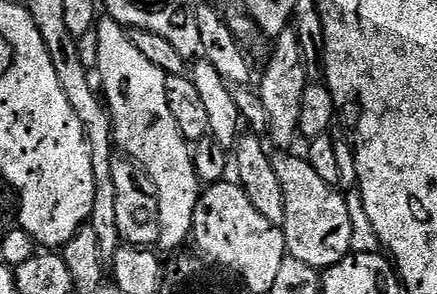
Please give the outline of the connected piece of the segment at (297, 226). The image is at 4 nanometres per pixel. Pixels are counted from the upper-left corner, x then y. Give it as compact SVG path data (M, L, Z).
M284 152L272 159L274 172L278 172L278 180L284 185L286 196L286 220L283 225L286 250L294 260L302 260L323 272L353 253L352 237L356 230L352 227L352 210L339 194L341 191L326 184L326 180L314 172L307 157L293 156L293 153Z

